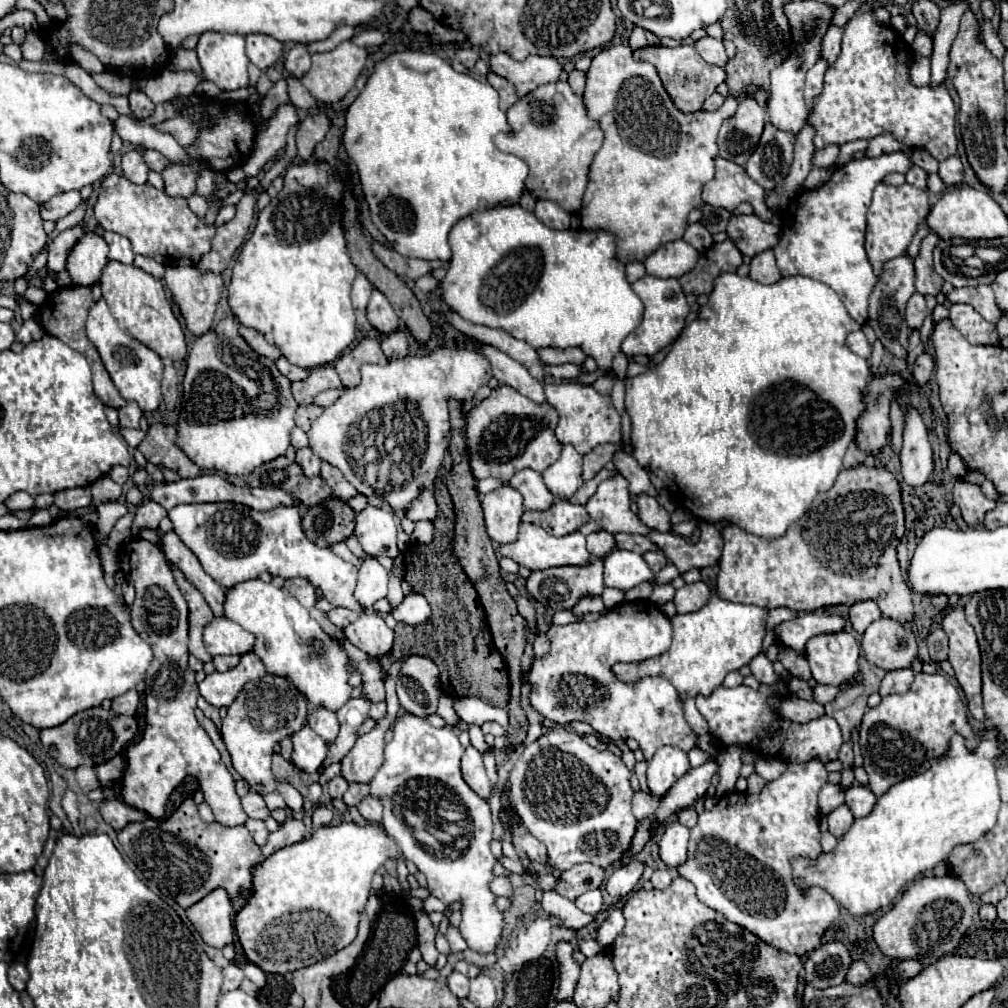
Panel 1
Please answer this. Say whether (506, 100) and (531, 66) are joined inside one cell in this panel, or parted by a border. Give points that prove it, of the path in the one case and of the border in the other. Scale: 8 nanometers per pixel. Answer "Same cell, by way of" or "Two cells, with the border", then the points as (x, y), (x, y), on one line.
Two cells, with the border (489, 72), (494, 72), (496, 75), (500, 75), (500, 77), (504, 77), (504, 79), (513, 83), (519, 98)

